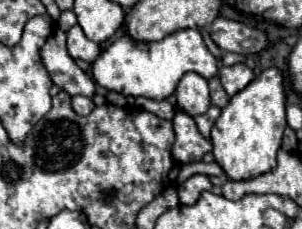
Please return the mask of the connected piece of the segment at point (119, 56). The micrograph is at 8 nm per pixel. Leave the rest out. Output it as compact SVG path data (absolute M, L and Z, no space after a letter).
M180 29L166 35L162 41L150 41L150 43L138 43L130 35L122 35L108 49L104 49L102 55L92 63L92 73L100 87L148 99L170 97L180 77L188 71L194 71L204 79L210 79L218 73L216 59L204 45L198 29Z

